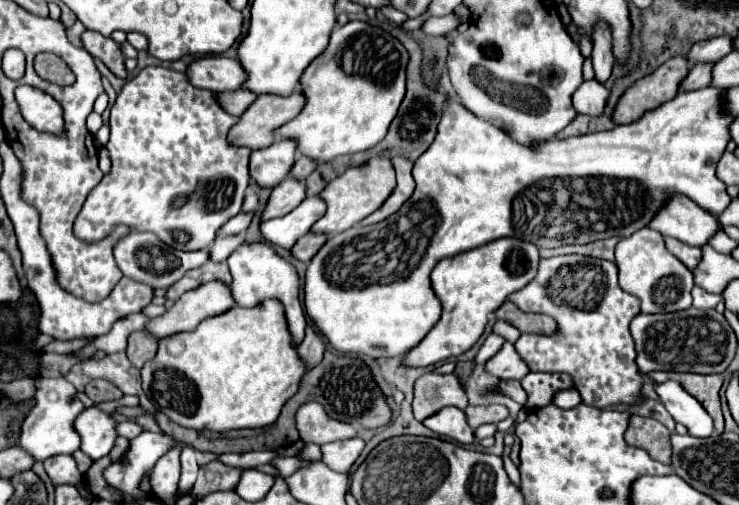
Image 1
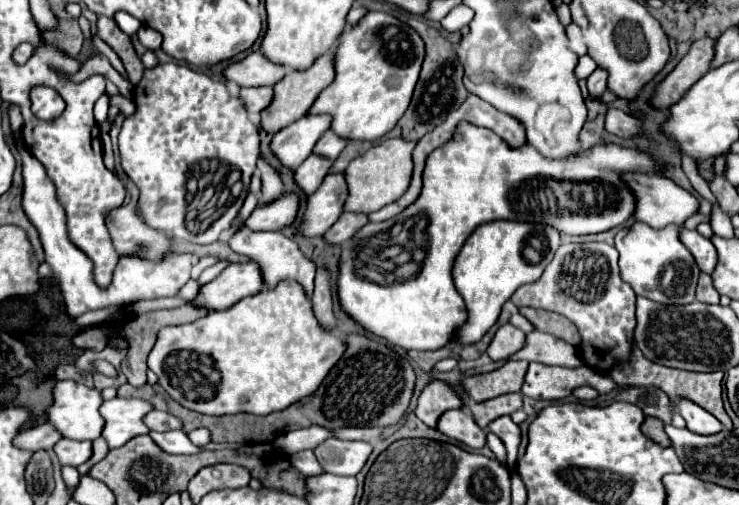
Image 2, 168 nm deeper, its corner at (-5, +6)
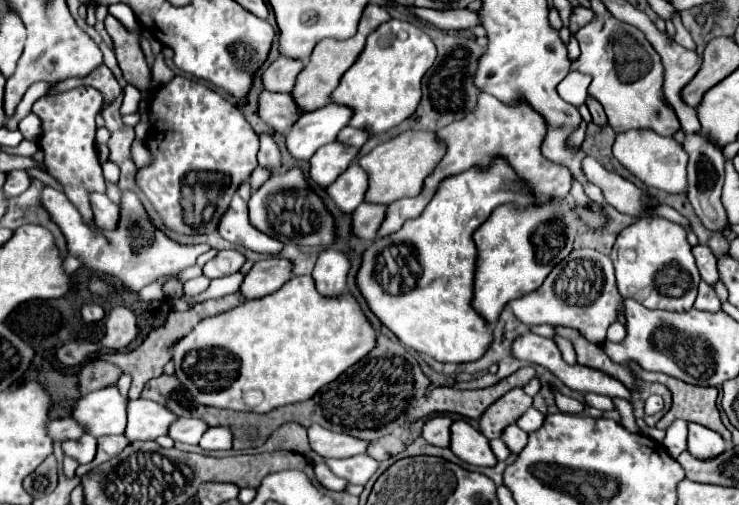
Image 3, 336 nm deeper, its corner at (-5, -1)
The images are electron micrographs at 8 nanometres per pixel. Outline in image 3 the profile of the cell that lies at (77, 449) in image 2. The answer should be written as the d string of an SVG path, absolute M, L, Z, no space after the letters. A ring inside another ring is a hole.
M84 435L76 441L64 441L62 449L66 455L78 459L78 463L90 463L96 455L96 439L90 435Z

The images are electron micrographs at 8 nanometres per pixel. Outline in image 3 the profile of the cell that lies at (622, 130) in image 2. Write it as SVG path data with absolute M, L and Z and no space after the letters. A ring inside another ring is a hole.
M620 133L616 135L614 157L646 187L654 187L666 193L686 193L688 191L688 179L686 179L688 153L676 139L660 137L656 133Z

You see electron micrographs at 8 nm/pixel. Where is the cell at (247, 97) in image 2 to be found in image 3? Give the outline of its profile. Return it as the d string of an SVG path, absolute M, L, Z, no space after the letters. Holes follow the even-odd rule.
M264 91L260 95L260 117L276 131L288 133L288 129L302 117L302 111L294 103L292 93Z

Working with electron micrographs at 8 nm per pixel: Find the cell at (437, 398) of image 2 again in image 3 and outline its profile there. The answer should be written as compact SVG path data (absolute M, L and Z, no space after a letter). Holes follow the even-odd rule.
M438 415L432 417L430 421L426 421L424 429L422 429L422 437L436 447L448 447L450 445L450 417L446 415Z

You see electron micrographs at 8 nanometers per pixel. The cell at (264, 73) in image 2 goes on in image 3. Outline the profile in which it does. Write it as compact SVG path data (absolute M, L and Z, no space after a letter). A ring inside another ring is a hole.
M290 57L276 59L262 75L264 87L268 91L292 91L302 67L304 63L300 59L290 59Z

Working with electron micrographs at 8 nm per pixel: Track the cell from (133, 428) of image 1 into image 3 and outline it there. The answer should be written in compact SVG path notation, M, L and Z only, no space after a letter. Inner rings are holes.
M178 419L176 425L172 425L170 429L170 437L174 441L182 441L182 443L192 443L198 445L200 437L208 431L208 423L202 419Z

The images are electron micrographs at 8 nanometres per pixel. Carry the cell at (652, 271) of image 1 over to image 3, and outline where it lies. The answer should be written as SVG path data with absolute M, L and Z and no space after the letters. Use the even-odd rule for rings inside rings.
M640 217L626 227L612 247L610 259L616 269L618 291L622 297L636 299L648 309L688 311L694 305L700 275L686 241L686 229L664 217Z

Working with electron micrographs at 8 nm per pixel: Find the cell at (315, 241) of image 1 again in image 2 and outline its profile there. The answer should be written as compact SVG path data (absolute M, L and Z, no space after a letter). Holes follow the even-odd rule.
M342 214L334 226L328 228L328 232L322 236L326 244L332 246L340 246L344 244L348 238L352 238L352 234L356 234L356 230L360 230L360 226L364 226L368 222L368 216L358 216L358 214Z

